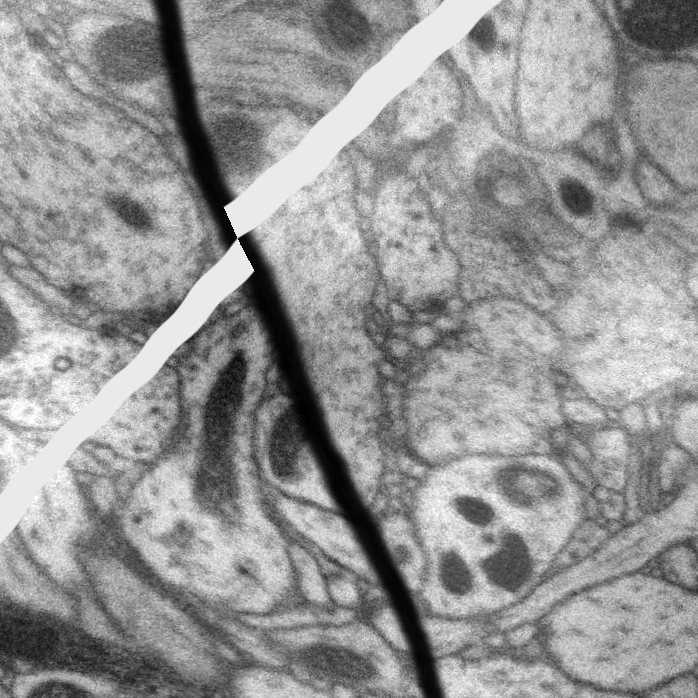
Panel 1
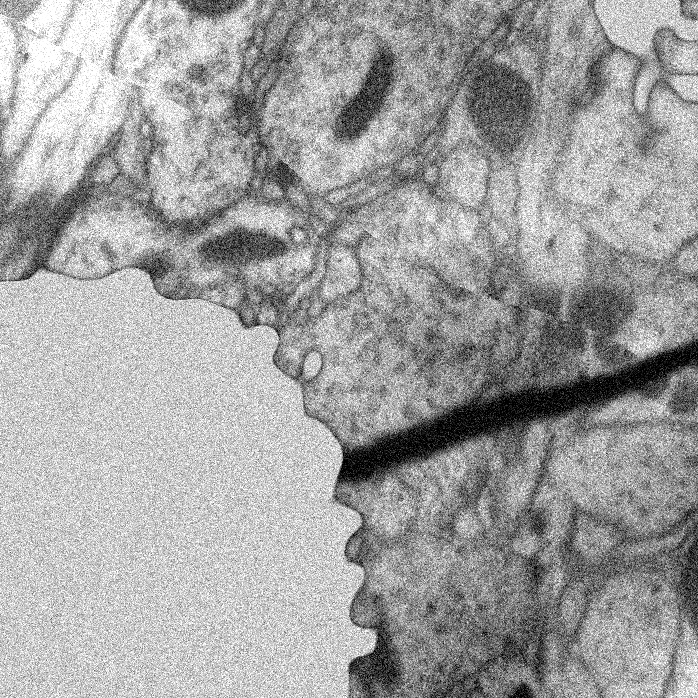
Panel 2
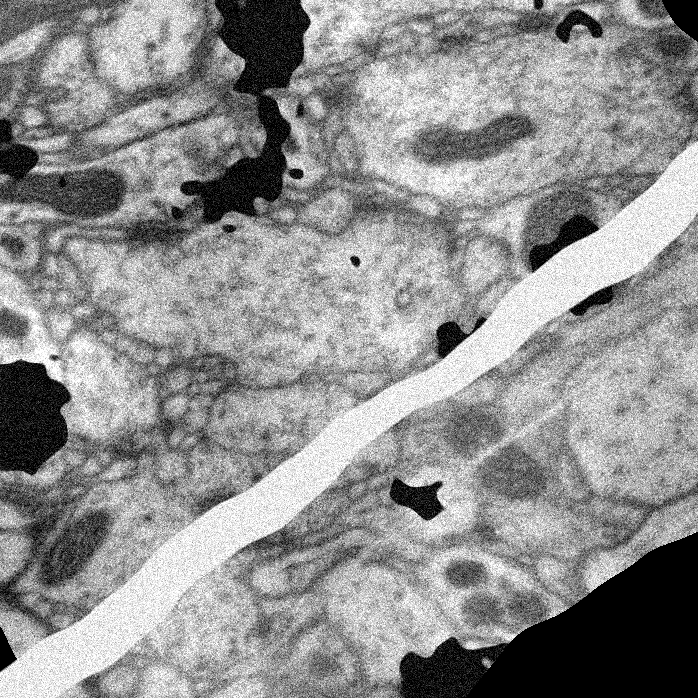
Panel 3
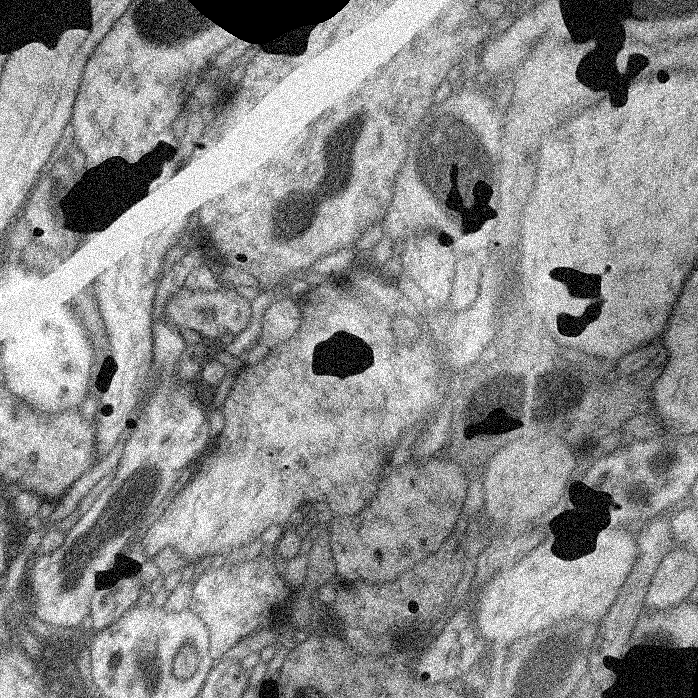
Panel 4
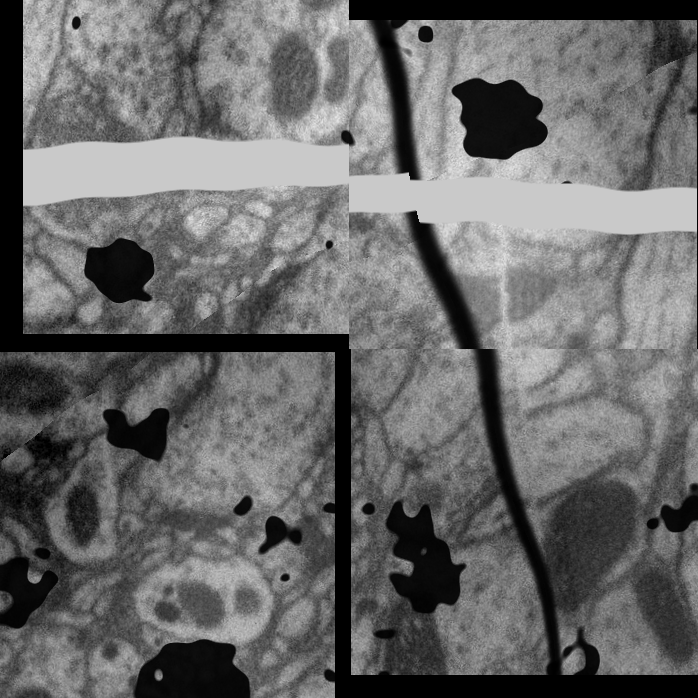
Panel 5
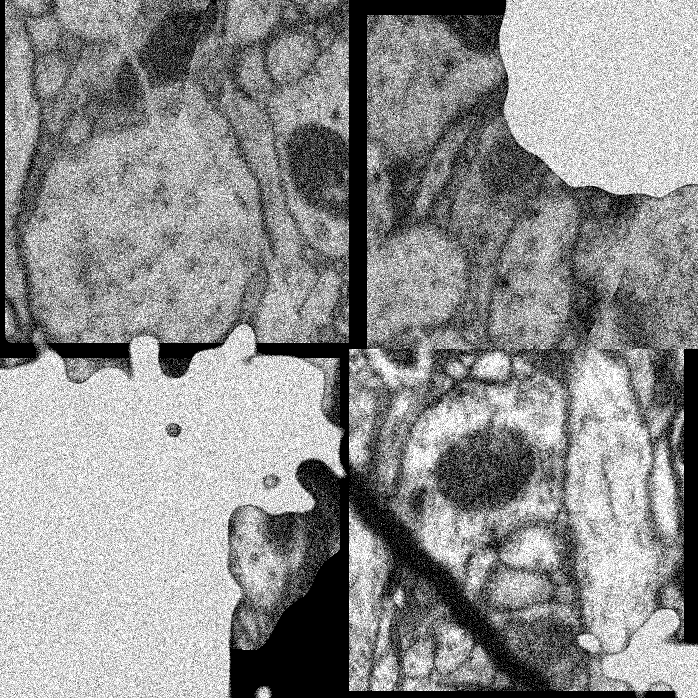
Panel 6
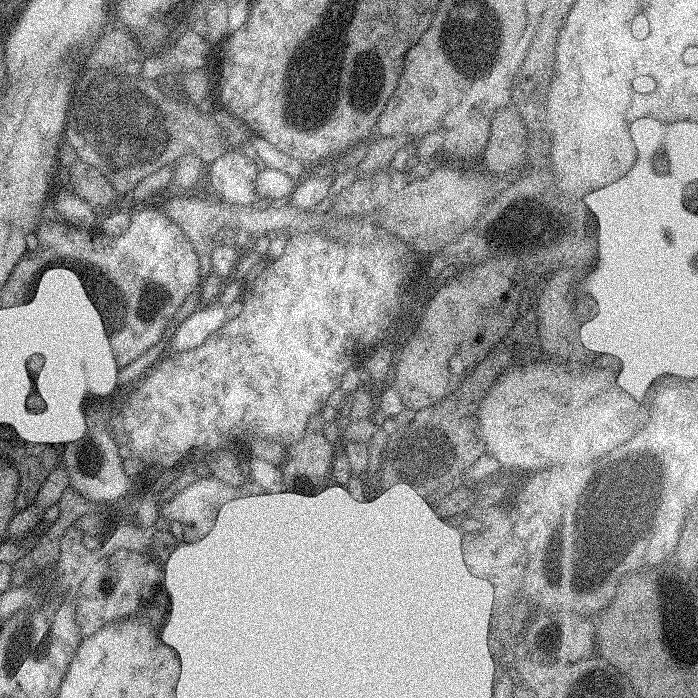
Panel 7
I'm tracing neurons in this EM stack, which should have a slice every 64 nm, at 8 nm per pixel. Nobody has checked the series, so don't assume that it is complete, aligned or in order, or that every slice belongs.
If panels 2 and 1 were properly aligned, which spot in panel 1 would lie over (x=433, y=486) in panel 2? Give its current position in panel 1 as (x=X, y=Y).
(x=504, y=283)

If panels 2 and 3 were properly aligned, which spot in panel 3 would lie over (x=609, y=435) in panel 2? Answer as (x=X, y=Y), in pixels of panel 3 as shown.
(x=395, y=586)

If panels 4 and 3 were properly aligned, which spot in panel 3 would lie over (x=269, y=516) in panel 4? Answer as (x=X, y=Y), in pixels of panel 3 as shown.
(x=169, y=344)

